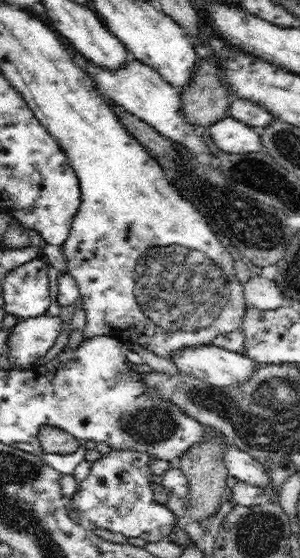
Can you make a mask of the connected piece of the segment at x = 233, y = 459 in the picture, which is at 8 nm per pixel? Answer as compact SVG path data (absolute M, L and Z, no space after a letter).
M227 444L224 449L224 462L228 473L238 481L248 483L260 488L266 485L272 487L272 481L266 472L264 465L253 459L251 455L237 448L233 444Z

